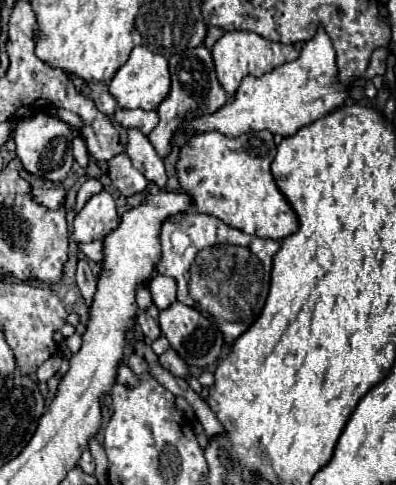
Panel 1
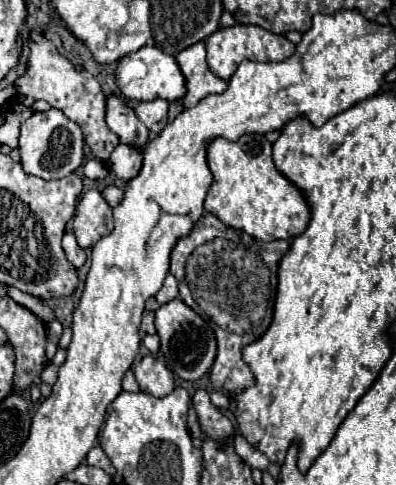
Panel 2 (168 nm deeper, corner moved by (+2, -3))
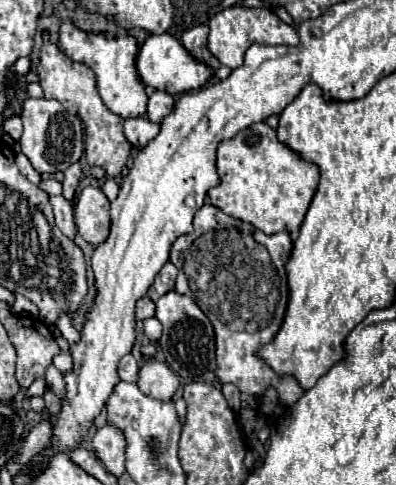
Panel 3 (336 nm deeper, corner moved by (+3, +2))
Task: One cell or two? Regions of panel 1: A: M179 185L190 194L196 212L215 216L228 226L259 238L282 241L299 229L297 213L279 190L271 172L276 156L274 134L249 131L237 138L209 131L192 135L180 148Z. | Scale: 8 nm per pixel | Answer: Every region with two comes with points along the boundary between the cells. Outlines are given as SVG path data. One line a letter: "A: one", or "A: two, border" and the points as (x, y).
A: one

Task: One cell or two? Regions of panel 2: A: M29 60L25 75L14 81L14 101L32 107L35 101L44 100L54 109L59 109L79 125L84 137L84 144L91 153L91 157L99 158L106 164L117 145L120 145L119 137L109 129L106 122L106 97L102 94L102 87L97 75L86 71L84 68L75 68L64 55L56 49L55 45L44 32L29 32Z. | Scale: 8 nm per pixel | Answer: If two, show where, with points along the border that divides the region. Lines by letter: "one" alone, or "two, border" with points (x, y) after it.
A: one

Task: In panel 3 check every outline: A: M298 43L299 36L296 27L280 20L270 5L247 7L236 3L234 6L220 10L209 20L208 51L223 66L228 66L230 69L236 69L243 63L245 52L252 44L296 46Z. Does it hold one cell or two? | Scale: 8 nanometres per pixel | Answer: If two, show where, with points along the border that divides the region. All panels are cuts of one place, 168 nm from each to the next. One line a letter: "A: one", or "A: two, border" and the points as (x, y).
A: one

